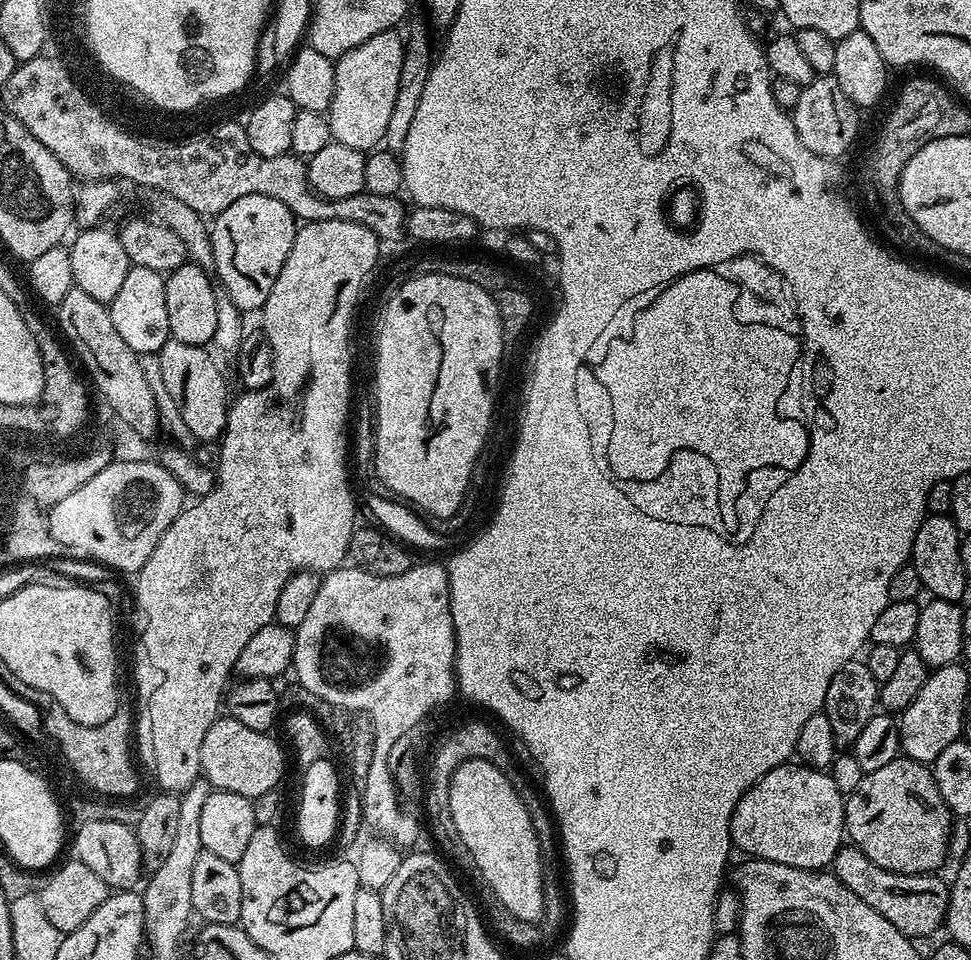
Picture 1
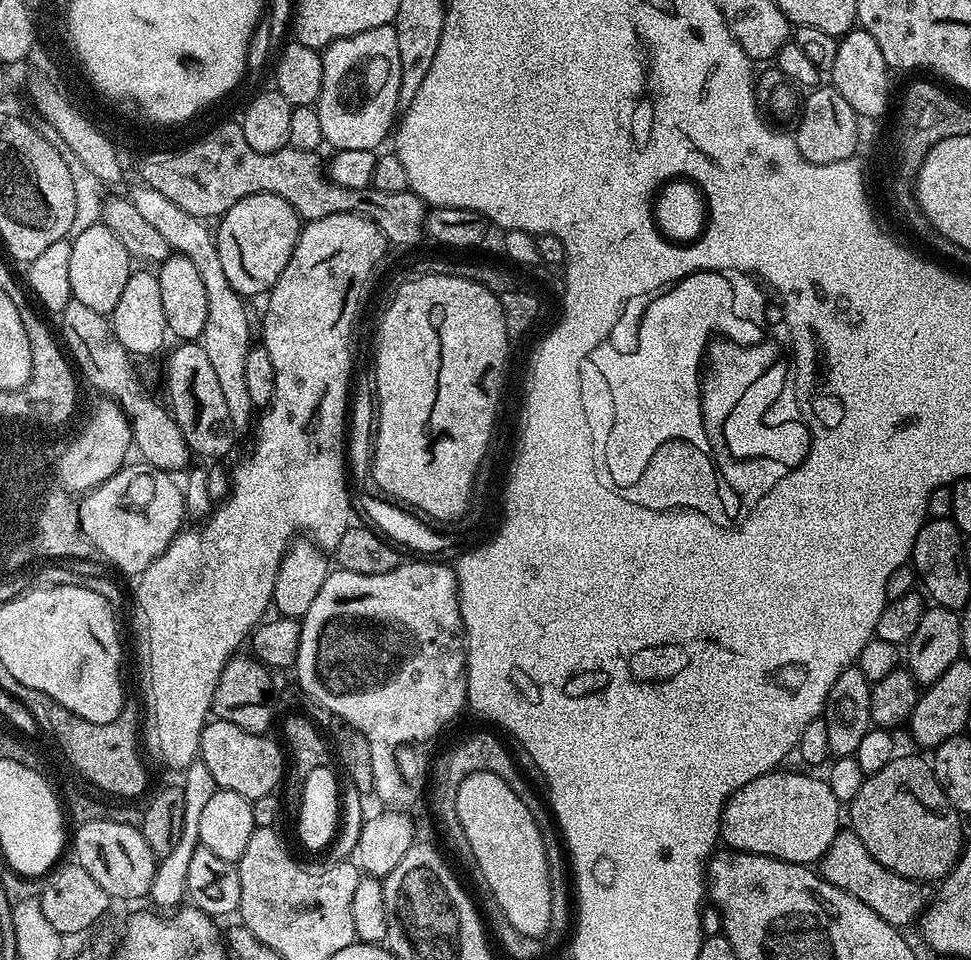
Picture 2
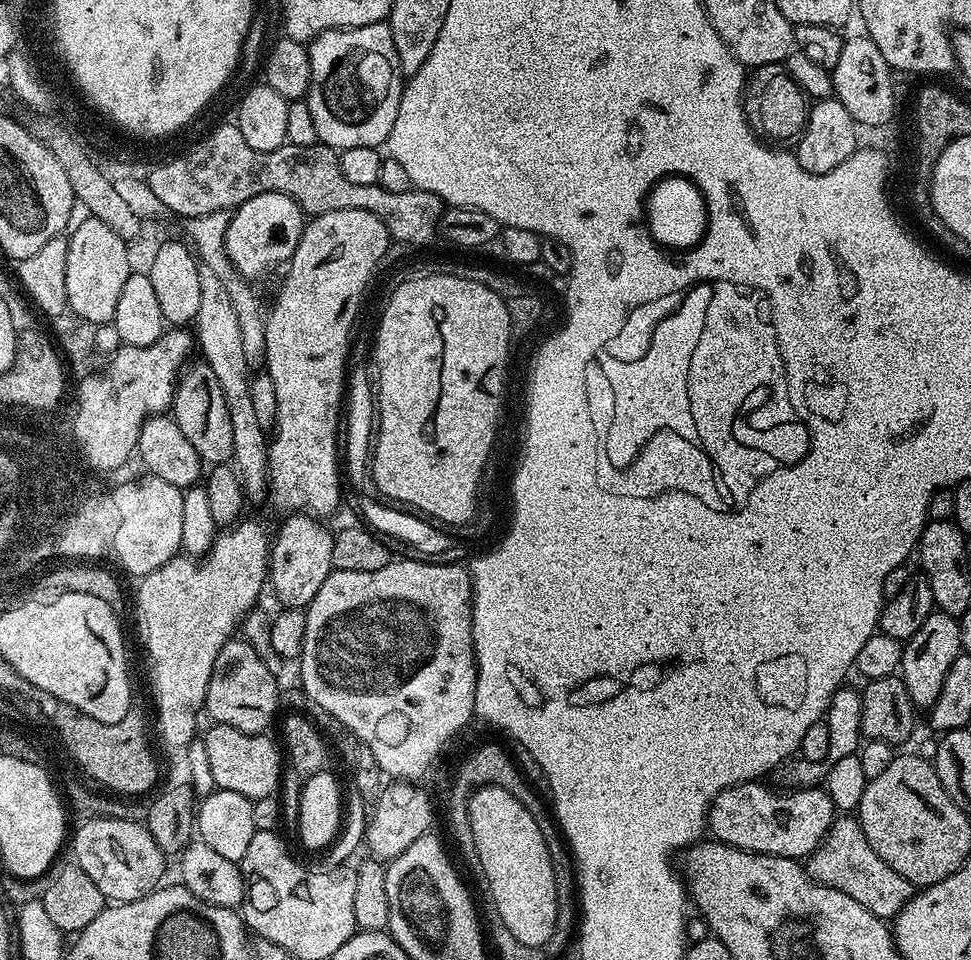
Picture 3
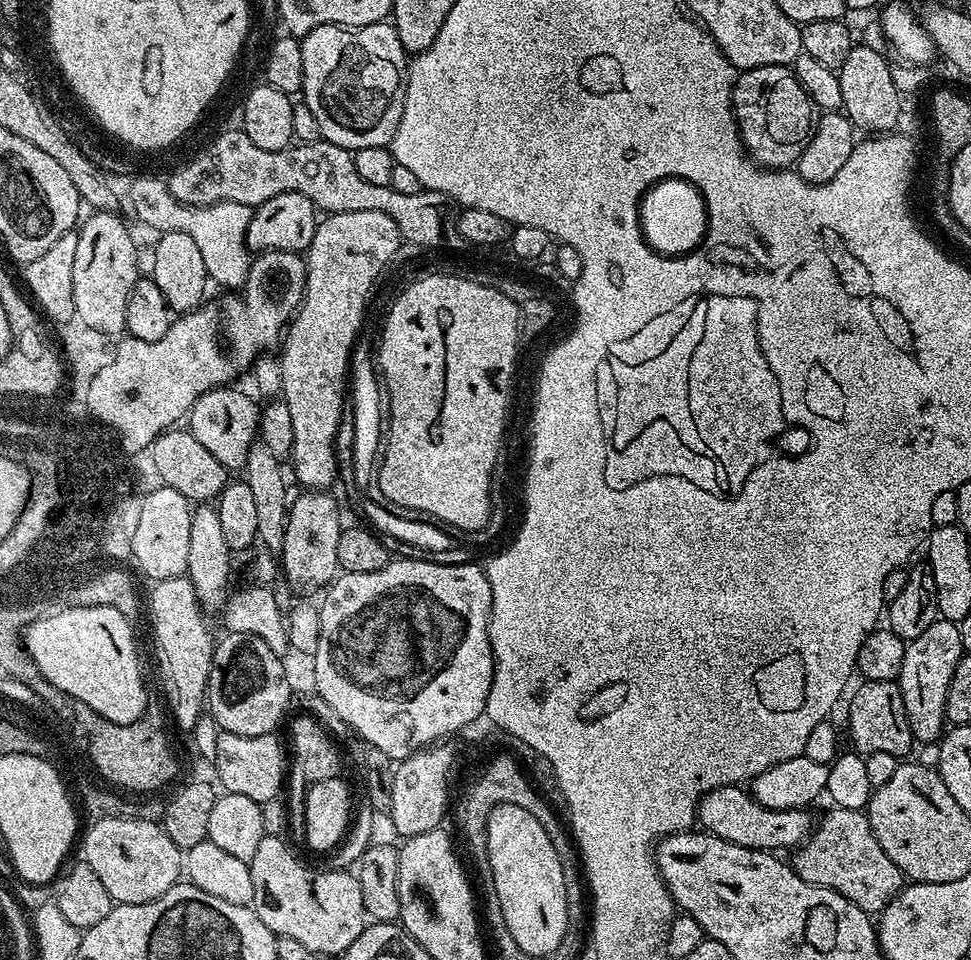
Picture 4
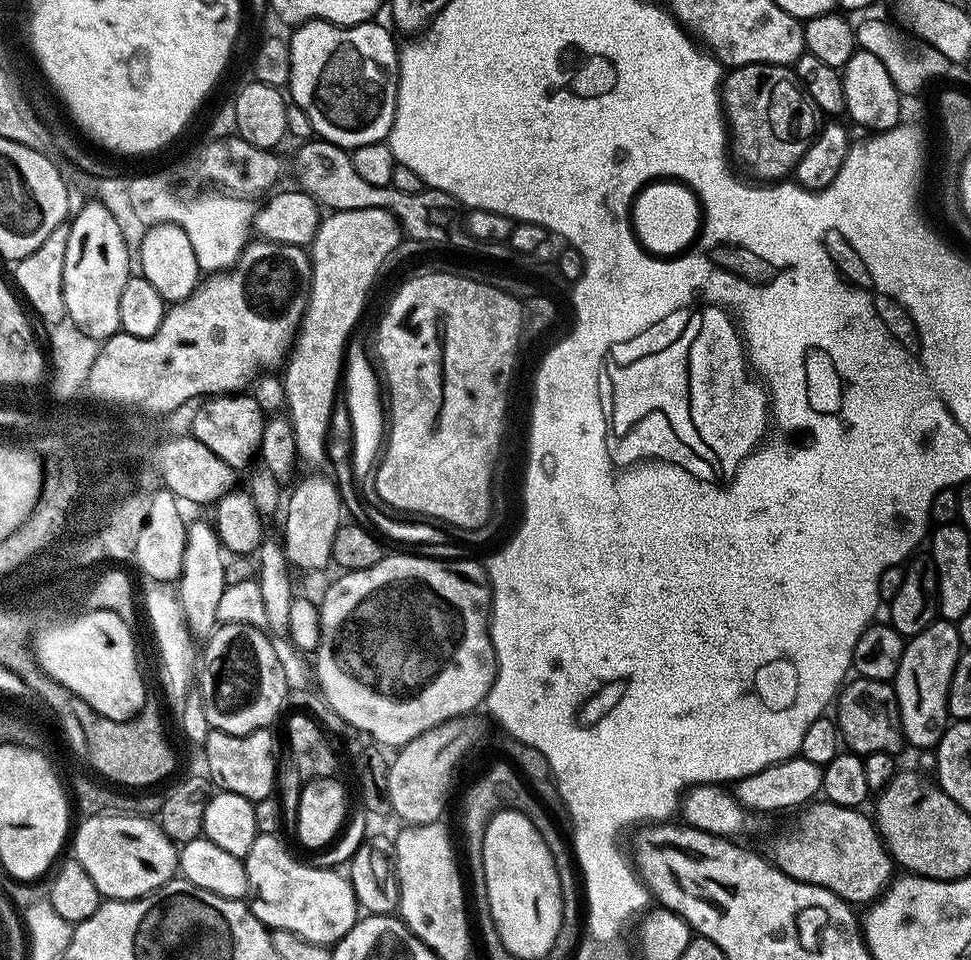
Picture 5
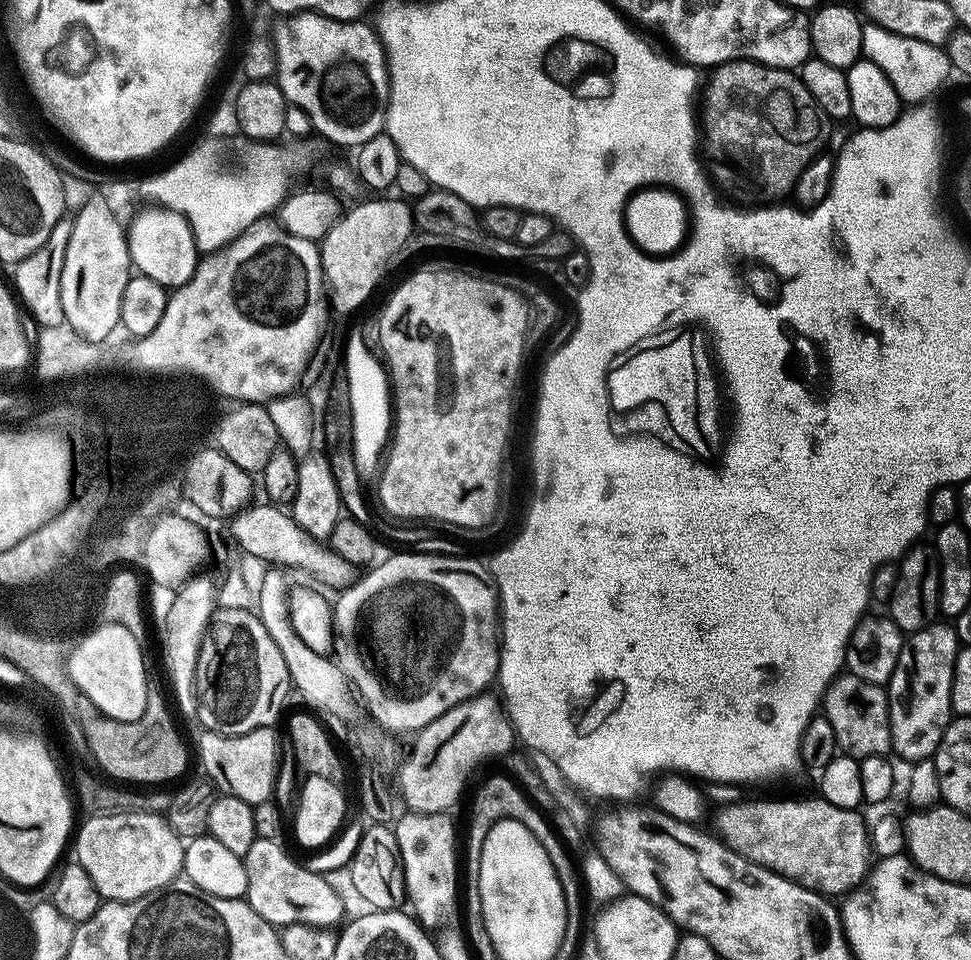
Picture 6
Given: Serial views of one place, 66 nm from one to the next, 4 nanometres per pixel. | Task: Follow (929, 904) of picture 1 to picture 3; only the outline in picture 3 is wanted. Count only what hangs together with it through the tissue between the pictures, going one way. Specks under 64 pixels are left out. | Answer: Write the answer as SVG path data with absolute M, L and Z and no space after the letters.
M840 814L833 819L824 841L807 857L806 871L817 884L850 894L854 902L881 918L895 918L914 895L914 885L870 850L870 842L866 842L866 834L862 834L859 819L852 814Z

